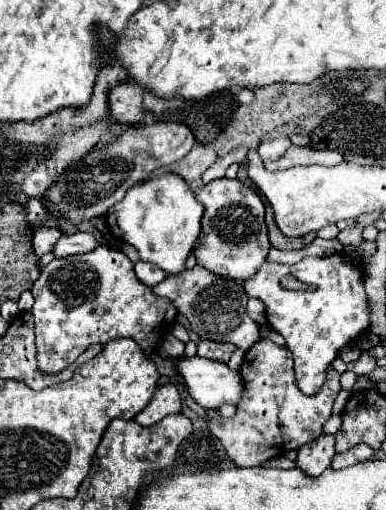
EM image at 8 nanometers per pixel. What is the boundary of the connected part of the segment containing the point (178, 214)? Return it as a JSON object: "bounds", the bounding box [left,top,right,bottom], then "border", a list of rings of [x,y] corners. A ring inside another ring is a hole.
{"bounds":[107,173,203,275],"border":[[[163,173],[137,187],[131,187],[123,201],[107,213],[109,231],[121,241],[133,245],[143,261],[161,267],[169,275],[185,269],[185,261],[193,251],[201,233],[203,205],[195,199],[187,181],[175,173]]]}

